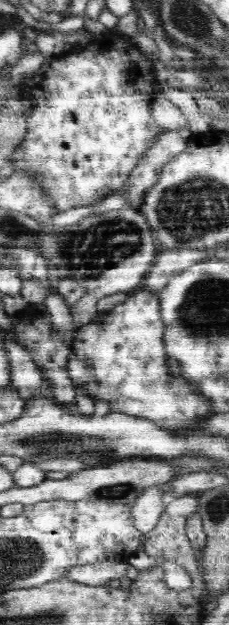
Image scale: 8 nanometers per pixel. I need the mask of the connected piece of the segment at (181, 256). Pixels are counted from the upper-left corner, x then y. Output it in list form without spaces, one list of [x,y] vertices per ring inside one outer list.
[[[165,246],[161,248],[162,252],[156,258],[154,268],[150,268],[150,272],[144,280],[144,288],[153,289],[154,292],[160,292],[168,284],[172,275],[190,268],[195,262],[204,260],[206,256],[211,255],[202,252],[202,250],[192,250],[192,248],[190,250],[188,248],[186,250],[184,248],[182,250],[180,248],[166,248]]]

